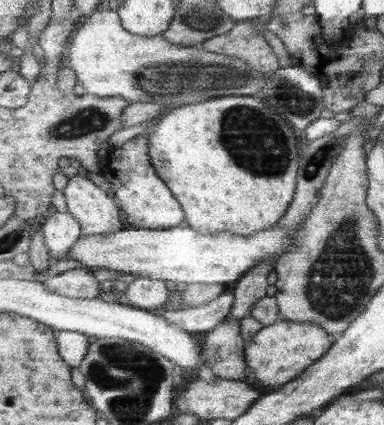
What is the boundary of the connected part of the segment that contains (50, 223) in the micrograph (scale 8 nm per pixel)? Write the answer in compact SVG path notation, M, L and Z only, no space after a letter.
M56 212L42 219L42 231L46 235L46 245L55 258L66 256L83 237L84 227L74 213Z

